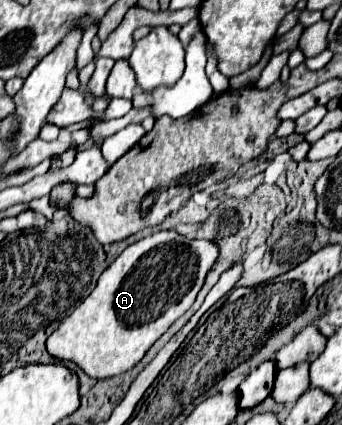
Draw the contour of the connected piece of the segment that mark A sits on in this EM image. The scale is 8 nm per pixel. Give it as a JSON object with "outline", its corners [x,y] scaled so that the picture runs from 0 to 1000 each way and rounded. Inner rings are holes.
{"outline":[[[468,544],[368,581],[339,614],[292,647],[275,685],[170,765],[140,793],[135,821],[158,845],[222,854],[269,892],[316,892],[386,868],[468,788],[567,713],[596,652],[632,614],[637,581],[614,567],[561,572],[515,544]]]}

